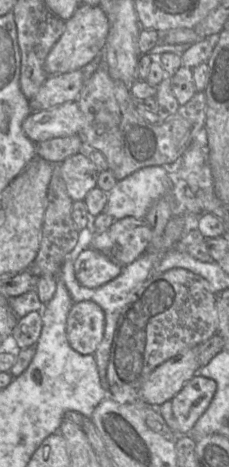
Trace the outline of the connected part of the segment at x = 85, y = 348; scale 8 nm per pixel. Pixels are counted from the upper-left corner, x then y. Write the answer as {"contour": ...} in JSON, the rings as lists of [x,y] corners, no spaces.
{"contour":[[[74,302],[68,317],[66,334],[70,346],[82,355],[94,354],[105,331],[105,312],[97,303]]]}

